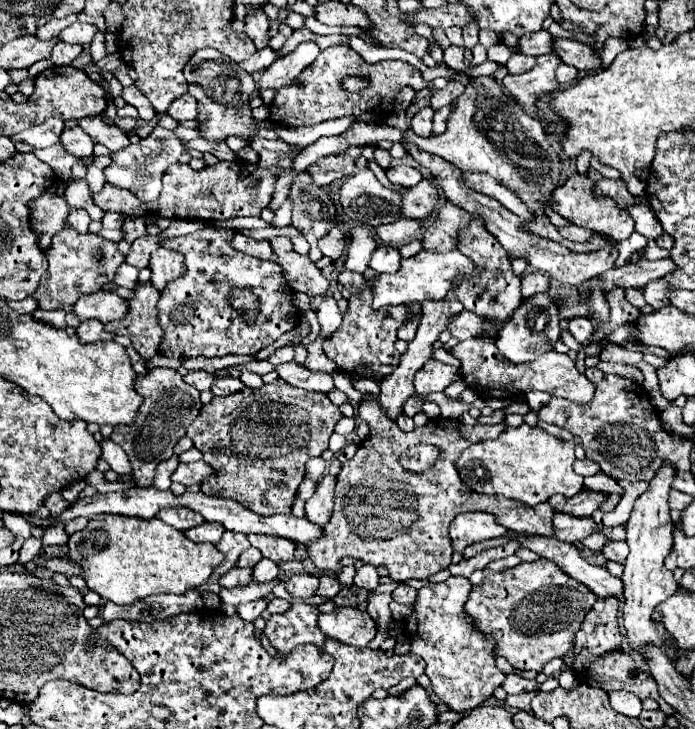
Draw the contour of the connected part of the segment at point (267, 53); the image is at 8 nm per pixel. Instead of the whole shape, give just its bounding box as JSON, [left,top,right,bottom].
[239,46,277,74]

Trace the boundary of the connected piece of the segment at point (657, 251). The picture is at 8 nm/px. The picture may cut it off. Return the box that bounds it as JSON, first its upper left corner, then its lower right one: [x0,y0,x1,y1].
[641,240,667,260]

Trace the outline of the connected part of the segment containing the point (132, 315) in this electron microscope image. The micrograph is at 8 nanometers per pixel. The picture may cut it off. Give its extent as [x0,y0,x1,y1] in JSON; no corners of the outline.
[105,286,163,360]

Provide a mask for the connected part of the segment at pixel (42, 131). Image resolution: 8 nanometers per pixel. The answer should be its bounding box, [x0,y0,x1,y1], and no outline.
[11,118,65,148]

